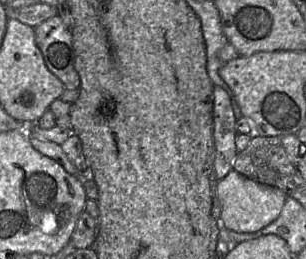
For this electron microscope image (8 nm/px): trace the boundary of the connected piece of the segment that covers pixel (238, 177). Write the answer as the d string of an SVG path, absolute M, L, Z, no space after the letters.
M235 170L217 181L221 225L229 231L254 233L273 222L281 213L287 195L280 189L256 182Z

